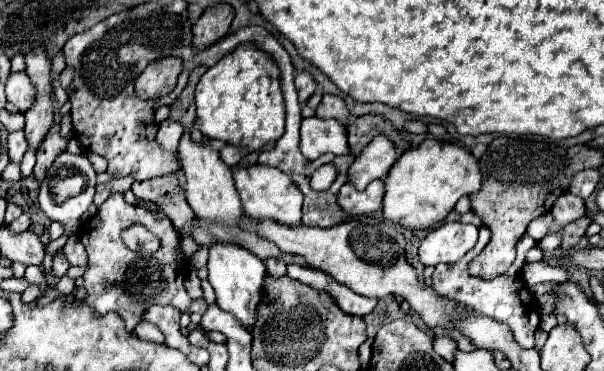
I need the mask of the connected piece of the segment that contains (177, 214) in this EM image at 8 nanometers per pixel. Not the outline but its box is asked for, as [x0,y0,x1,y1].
[131,176,195,236]

